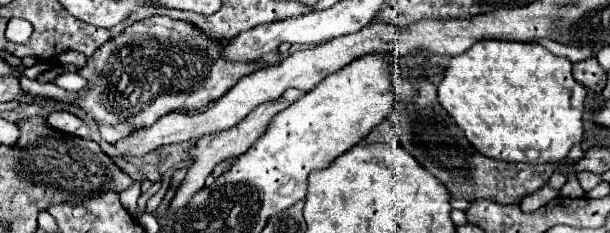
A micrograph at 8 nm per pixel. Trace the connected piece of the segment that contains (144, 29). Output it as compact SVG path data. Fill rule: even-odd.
M149 17L129 25L121 35L103 43L79 69L79 73L87 79L87 89L79 91L77 107L83 109L99 123L99 135L107 143L115 143L137 129L153 125L161 115L171 111L199 111L209 103L221 99L229 87L233 87L241 77L251 75L255 69L261 69L259 61L253 63L229 63L221 59L221 43L213 43L213 39L205 39L197 27L191 23L181 23L169 17Z

